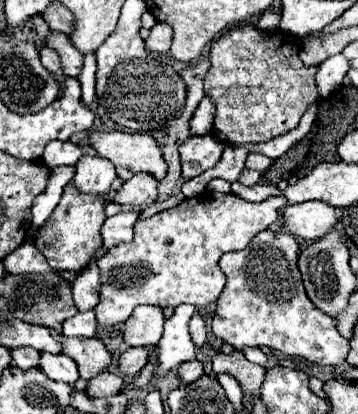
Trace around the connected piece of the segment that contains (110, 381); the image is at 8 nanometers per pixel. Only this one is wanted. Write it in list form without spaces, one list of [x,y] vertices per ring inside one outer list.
[[[102,372],[98,376],[94,376],[88,382],[88,396],[90,398],[102,398],[102,396],[112,396],[118,394],[122,388],[126,386],[126,380],[120,374],[112,374],[112,372]]]

